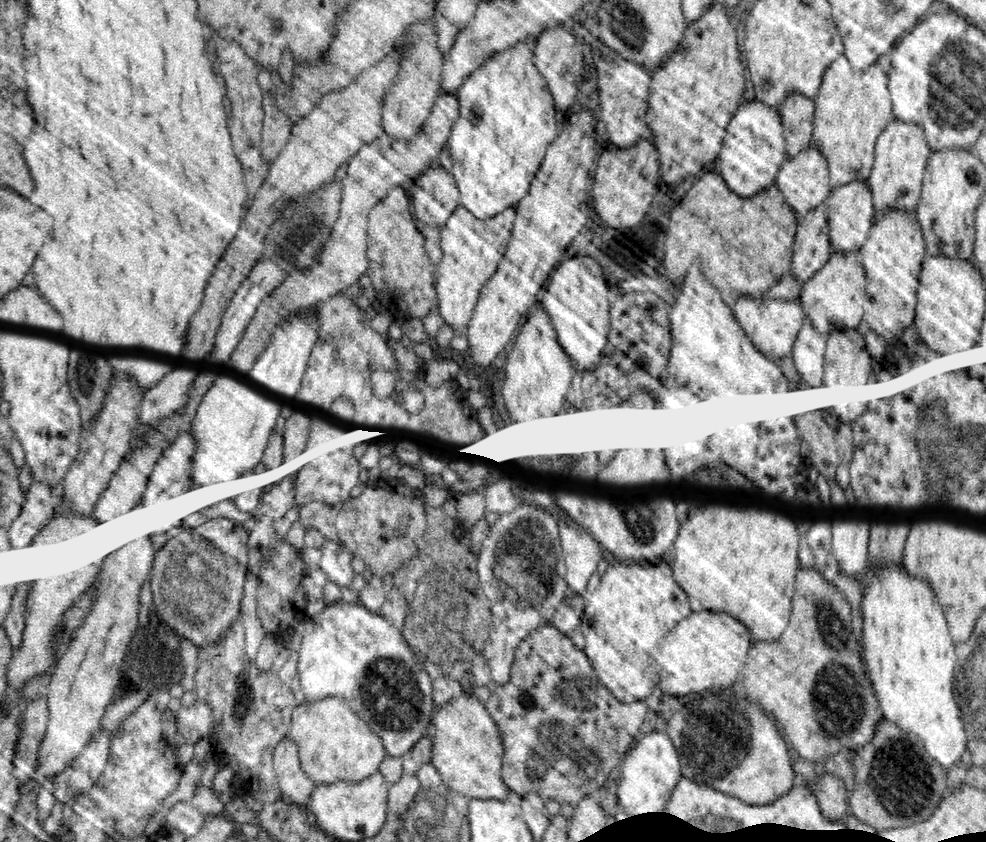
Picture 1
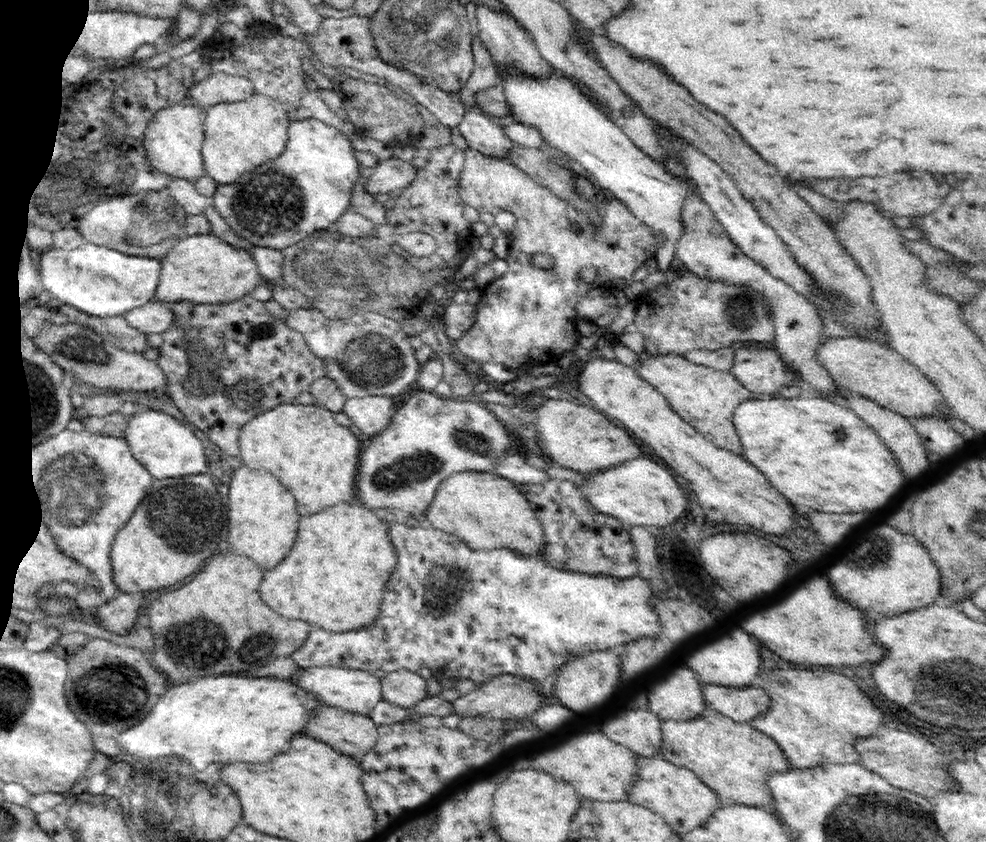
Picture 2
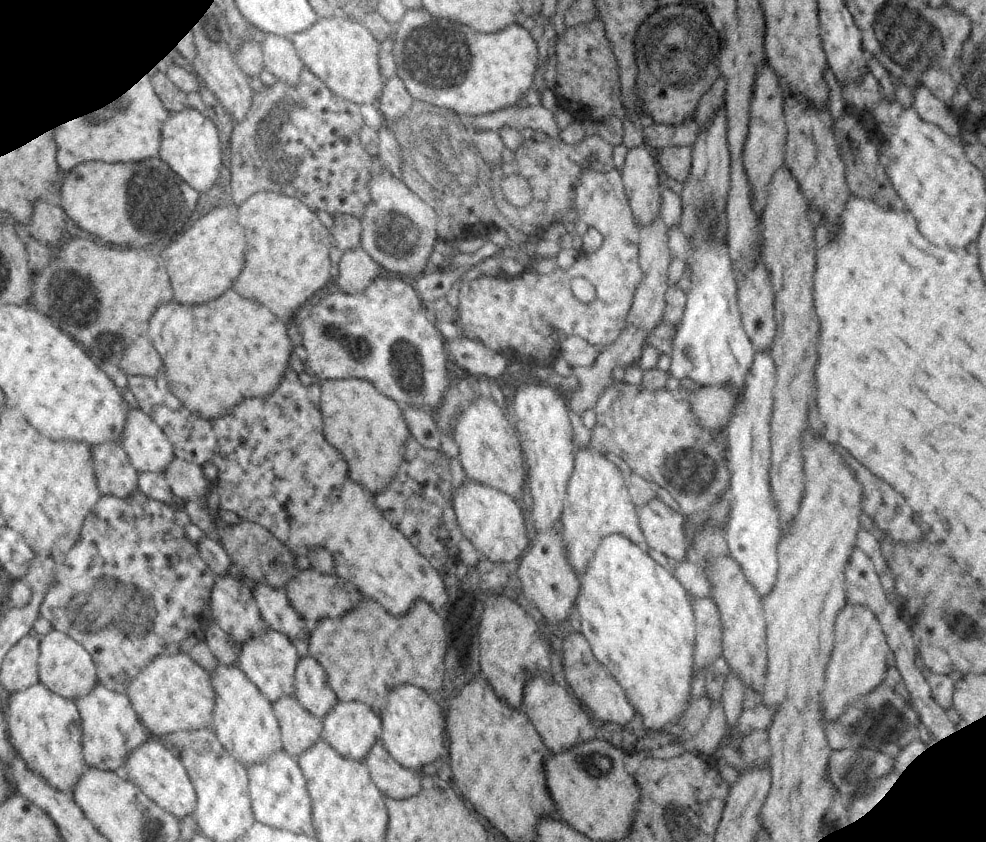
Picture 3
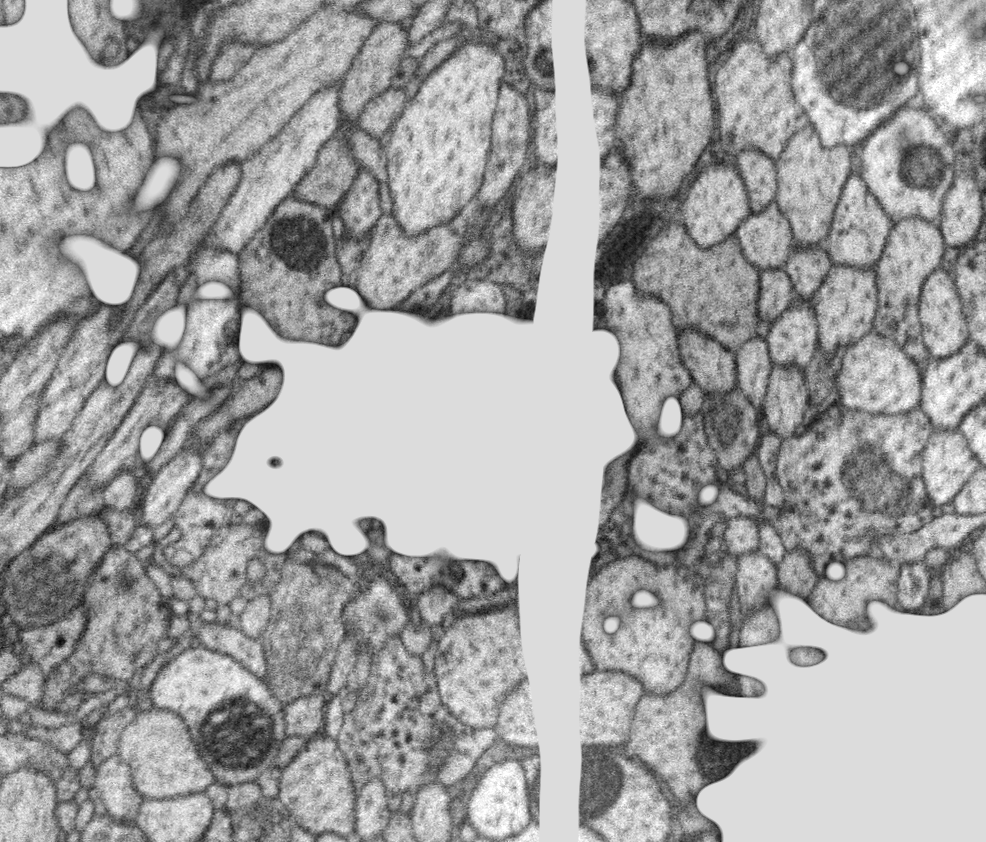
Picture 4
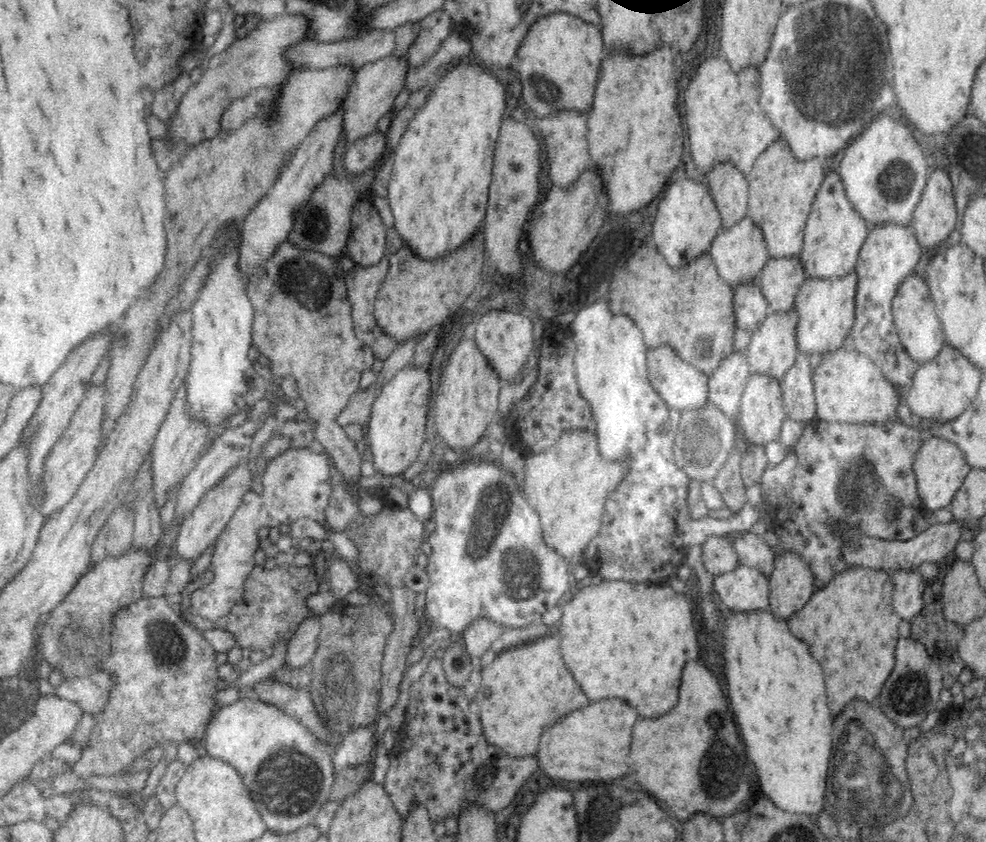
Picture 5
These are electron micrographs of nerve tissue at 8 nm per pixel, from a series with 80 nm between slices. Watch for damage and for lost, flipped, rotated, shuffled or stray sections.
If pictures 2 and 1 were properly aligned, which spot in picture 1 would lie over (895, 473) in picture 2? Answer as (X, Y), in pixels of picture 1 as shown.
(502, 44)

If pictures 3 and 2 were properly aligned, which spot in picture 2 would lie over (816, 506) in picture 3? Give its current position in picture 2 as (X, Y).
(861, 243)

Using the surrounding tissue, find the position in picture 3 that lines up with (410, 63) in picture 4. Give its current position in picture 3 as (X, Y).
(721, 678)

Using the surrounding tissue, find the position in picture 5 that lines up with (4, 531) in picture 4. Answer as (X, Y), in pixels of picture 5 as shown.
(34, 591)

